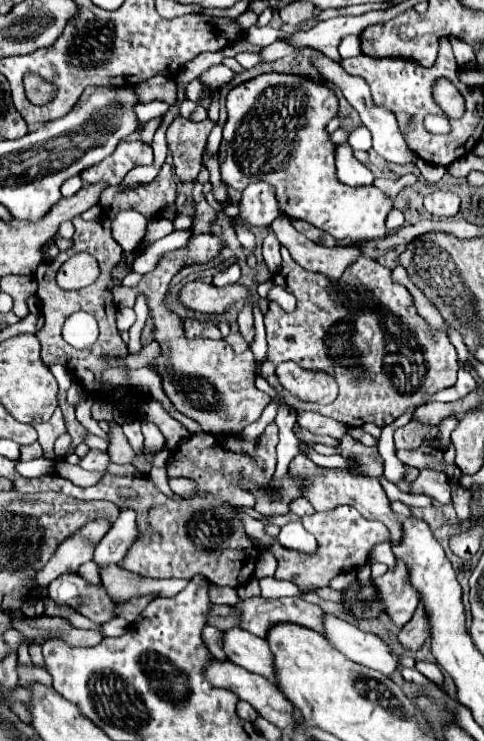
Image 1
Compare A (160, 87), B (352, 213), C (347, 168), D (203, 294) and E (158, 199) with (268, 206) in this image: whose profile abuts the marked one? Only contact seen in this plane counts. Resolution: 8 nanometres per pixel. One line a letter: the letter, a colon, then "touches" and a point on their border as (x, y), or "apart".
A: apart
B: touches (272, 185)
C: apart
D: apart
E: apart

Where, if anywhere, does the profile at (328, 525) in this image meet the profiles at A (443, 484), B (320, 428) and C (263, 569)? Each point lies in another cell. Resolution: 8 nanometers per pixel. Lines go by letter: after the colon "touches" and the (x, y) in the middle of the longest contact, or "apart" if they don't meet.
A: apart
B: apart
C: touches (275, 560)

